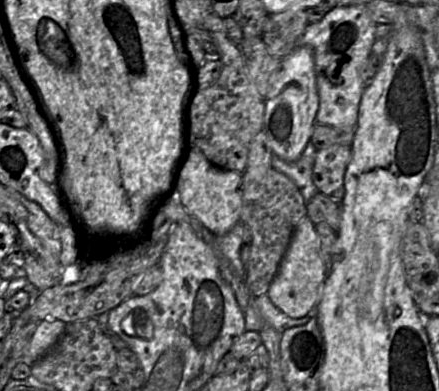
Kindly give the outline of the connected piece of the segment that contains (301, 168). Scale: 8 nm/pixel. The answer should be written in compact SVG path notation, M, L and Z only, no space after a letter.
M309 142L297 161L289 162L276 155L272 158L272 167L297 185L306 203L319 193L312 177L317 151L316 147Z

